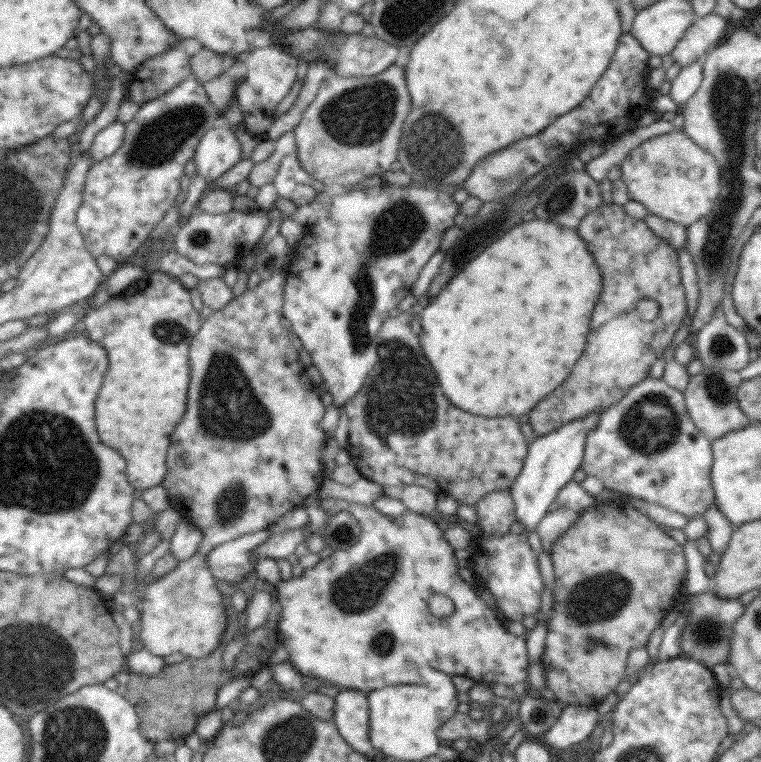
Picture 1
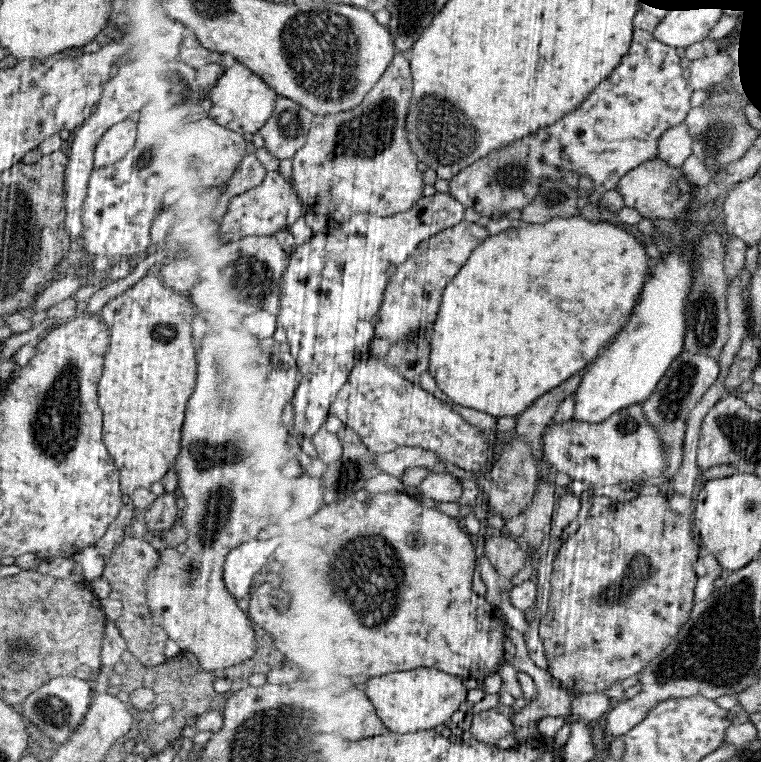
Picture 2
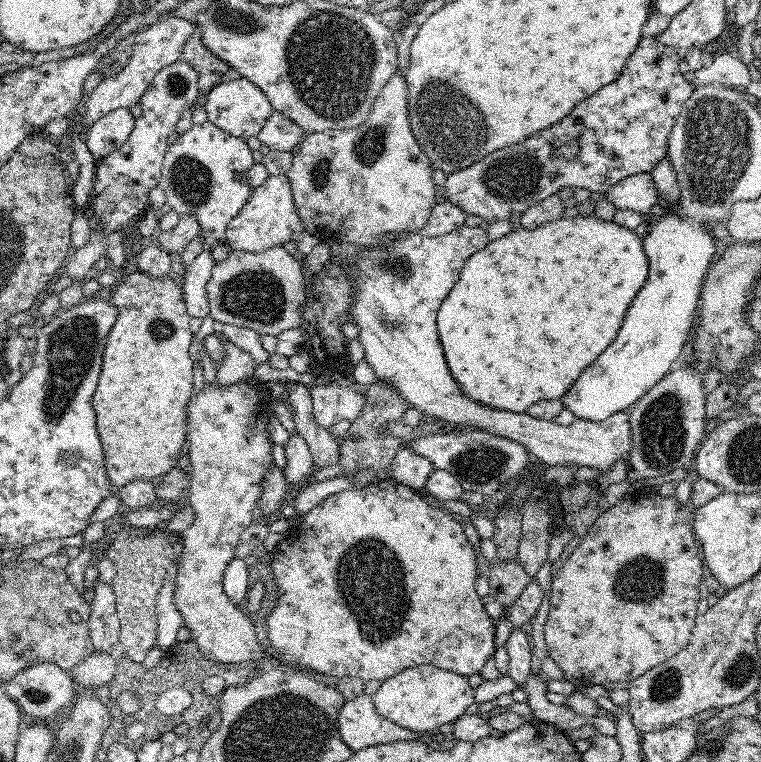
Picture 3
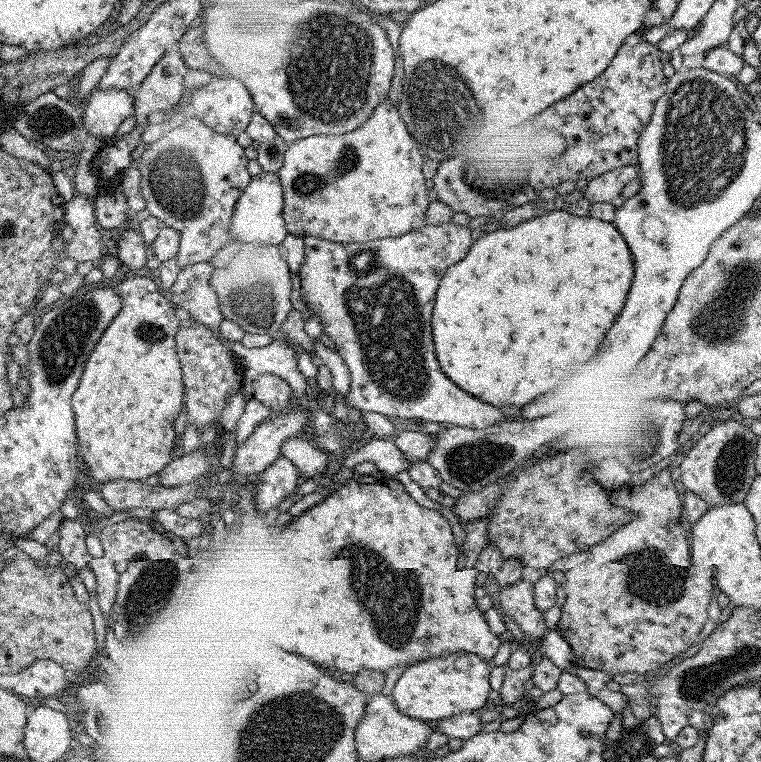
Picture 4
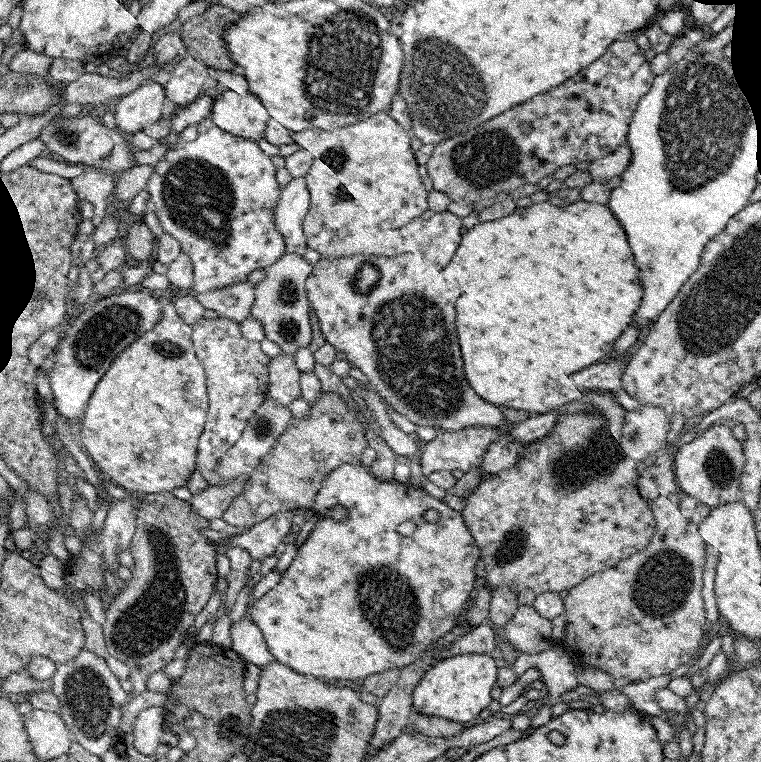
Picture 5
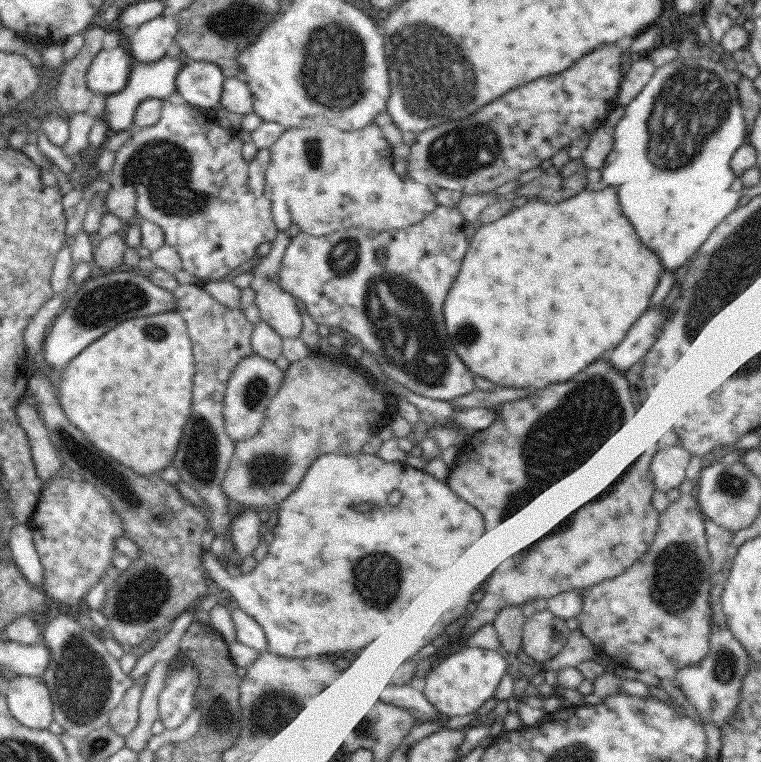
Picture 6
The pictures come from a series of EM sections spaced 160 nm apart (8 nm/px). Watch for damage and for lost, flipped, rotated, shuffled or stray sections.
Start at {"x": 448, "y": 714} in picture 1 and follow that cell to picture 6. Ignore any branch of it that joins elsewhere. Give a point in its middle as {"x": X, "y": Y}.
{"x": 460, "y": 684}

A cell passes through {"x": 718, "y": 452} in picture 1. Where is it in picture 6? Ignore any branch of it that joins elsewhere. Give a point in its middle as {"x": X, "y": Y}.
{"x": 757, "y": 609}

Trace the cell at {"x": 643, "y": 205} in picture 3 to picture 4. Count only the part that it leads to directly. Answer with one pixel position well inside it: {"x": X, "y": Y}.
{"x": 604, "y": 189}

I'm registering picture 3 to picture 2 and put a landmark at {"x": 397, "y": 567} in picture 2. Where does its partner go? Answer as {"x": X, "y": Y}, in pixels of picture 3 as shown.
{"x": 399, "y": 573}

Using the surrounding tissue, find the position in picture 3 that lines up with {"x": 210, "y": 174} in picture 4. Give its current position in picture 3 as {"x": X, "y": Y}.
{"x": 221, "y": 174}

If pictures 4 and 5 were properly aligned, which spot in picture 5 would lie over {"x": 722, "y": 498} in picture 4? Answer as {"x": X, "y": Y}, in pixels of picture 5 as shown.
{"x": 722, "y": 487}

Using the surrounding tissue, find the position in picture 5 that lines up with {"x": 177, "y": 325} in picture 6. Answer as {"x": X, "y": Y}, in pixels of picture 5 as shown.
{"x": 187, "y": 347}

